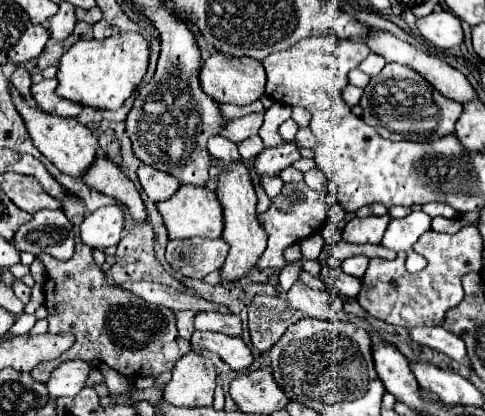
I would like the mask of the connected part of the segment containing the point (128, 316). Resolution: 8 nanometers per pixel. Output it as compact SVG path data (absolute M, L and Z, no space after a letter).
M76 239L76 253L68 261L58 261L48 255L38 255L46 267L44 295L46 303L60 303L48 313L48 333L64 335L74 333L76 343L70 351L62 353L58 359L48 363L38 363L30 375L38 381L46 381L48 373L62 361L72 359L98 359L108 367L116 369L124 377L158 377L170 371L174 363L190 351L190 341L182 339L176 331L174 313L168 307L158 307L122 291L120 287L108 283L106 273L94 263L92 249Z

